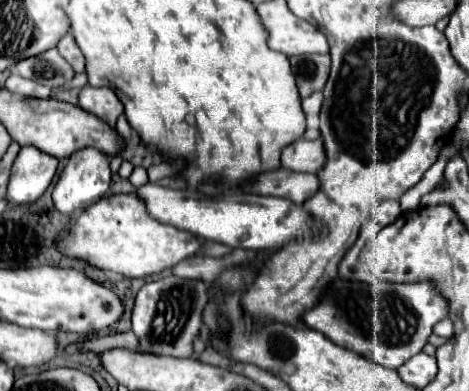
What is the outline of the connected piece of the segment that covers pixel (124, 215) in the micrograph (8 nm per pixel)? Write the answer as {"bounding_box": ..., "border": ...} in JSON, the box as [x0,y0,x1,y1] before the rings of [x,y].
{"bounding_box":[63,194,203,278],"border":[[[117,194],[95,202],[83,212],[73,228],[63,236],[63,252],[85,260],[105,272],[117,272],[129,278],[159,274],[177,266],[181,260],[203,252],[203,240],[171,224],[151,218],[145,202],[137,194]]]}

